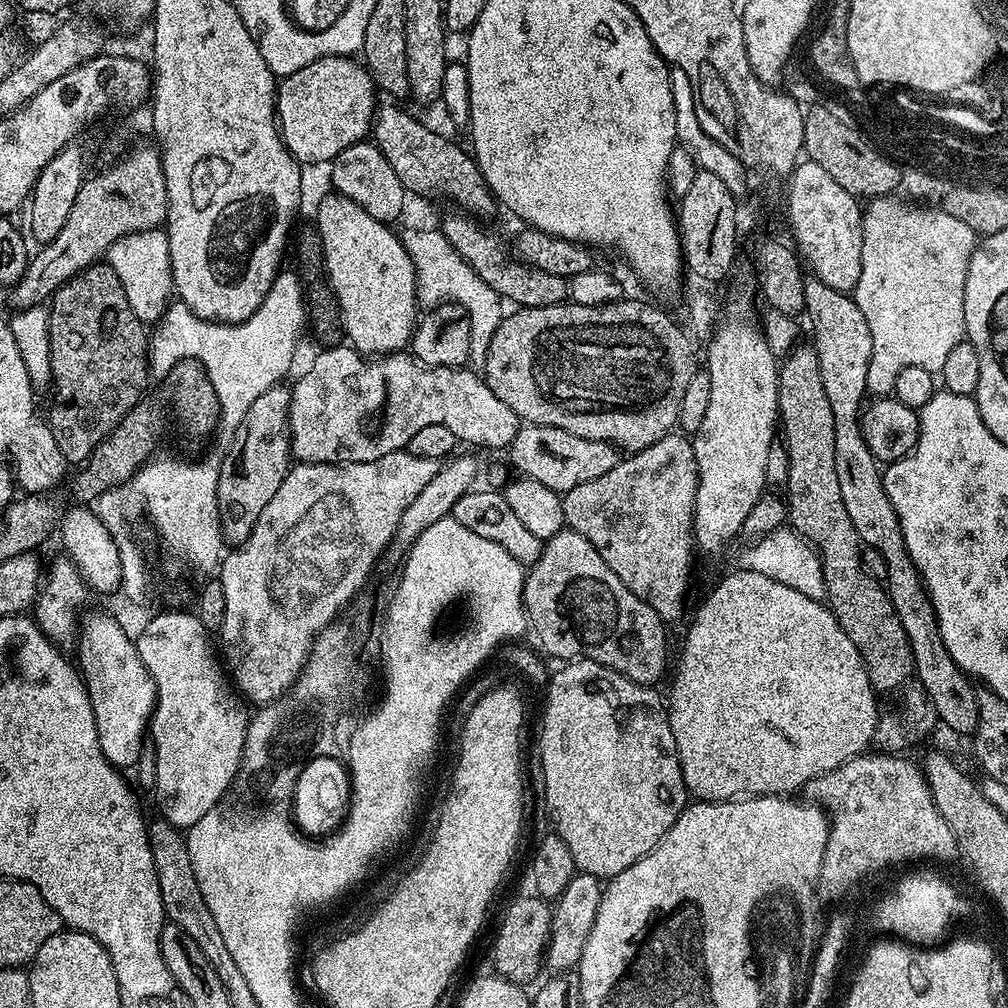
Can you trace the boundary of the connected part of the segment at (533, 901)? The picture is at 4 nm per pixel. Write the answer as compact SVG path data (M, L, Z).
M535 894L520 896L504 912L496 941L492 944L492 964L495 975L505 976L510 982L524 986L540 972L540 964L545 963L548 940L552 936L553 909L549 901Z

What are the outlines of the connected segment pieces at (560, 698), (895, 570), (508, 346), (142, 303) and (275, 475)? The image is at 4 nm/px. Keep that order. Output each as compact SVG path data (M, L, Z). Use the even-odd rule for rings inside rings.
M577 658L571 662L565 663L561 672L553 671L546 685L548 697L545 698L544 704L544 725L540 728L540 768L544 771L544 808L552 815L552 824L555 835L570 846L570 854L574 858L577 869L583 875L595 876L601 882L607 882L612 877L622 874L634 862L638 862L674 826L674 822L682 815L686 805L690 800L688 787L684 784L682 770L680 769L680 759L676 753L676 743L674 734L670 730L670 722L665 705L662 703L662 696L656 693L655 687L639 684L606 666L602 666L593 660Z
M809 275L804 282L804 306L807 315L812 315L810 340L818 354L822 386L826 389L826 399L830 401L830 410L834 413L834 466L838 470L838 486L842 489L846 514L850 514L850 522L854 522L861 545L876 552L887 563L882 583L898 614L898 622L902 622L902 630L906 630L915 679L926 690L936 711L937 721L956 732L975 733L979 722L977 687L957 666L954 658L950 658L950 650L946 650L946 642L942 642L928 588L906 550L900 519L884 489L881 465L874 454L870 454L860 430L864 396L869 395L866 374L870 370L872 353L870 326L866 326L866 317L862 310L858 310L855 299L849 293L826 286L826 282L814 275Z
M625 298L613 300L612 303L603 304L597 308L565 302L541 308L517 307L512 311L516 312L509 311L504 316L494 336L490 339L482 375L484 381L490 386L490 390L494 390L494 394L502 398L502 402L506 402L506 406L510 406L510 410L514 410L514 414L520 417L521 421L561 428L570 434L578 434L578 438L607 440L615 444L617 449L628 454L646 450L646 446L654 446L654 442L658 442L677 427L682 398L686 395L686 386L690 386L690 378L694 378L694 374L698 371L698 364L696 364L696 352L692 349L691 342L688 341L689 333L687 331L684 333L662 309L655 308L654 305L647 304L644 300Z
M152 228L149 232L135 232L115 240L106 253L106 262L114 274L118 274L126 290L126 298L140 321L145 326L159 322L174 296L167 231Z
M283 383L275 384L250 405L246 418L231 433L228 453L220 460L218 516L225 545L239 546L250 538L254 522L258 522L262 510L266 510L266 502L274 498L278 486L282 486L282 478L286 478L294 463L288 421L292 393L284 387Z

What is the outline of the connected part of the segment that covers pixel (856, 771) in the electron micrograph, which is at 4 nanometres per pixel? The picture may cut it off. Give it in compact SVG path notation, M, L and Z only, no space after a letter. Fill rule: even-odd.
M861 754L855 756L853 760L847 760L842 766L838 766L834 770L830 770L826 774L822 774L818 778L814 778L808 784L804 785L802 792L811 803L824 809L829 821L828 841L826 842L826 854L822 858L822 870L820 871L820 884L829 892L830 895L836 896L839 892L844 892L847 888L852 888L859 882L863 876L872 876L875 872L880 872L883 868L892 868L895 864L904 864L903 866L912 866L917 862L934 862L930 860L948 860L953 855L957 855L956 839L950 830L950 826L946 826L946 818L942 818L942 814L938 814L938 806L934 806L934 798L930 794L930 786L924 777L924 769L919 763L916 764L912 760L907 760L904 754Z

